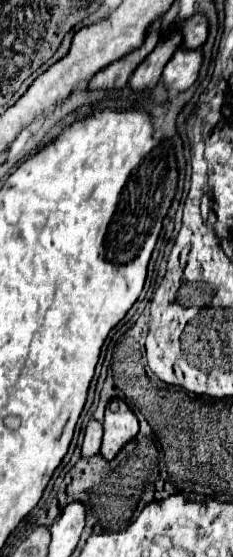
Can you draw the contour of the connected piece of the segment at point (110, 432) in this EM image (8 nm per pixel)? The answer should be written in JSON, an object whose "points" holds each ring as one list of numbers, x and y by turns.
{"points":[[117,401,113,407,105,411,103,429,105,435,103,435,101,455,103,459,111,461,123,449,123,445,127,445,131,439,137,437,139,421,125,401]]}

